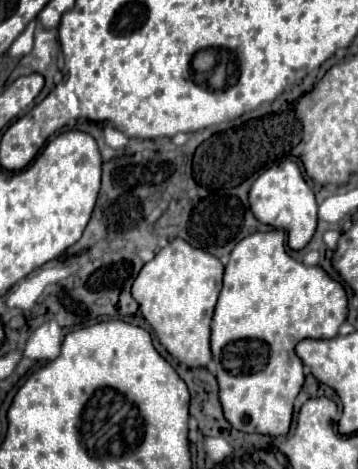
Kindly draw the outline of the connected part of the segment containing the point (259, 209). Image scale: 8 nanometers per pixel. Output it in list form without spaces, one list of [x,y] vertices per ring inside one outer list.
[[[289,157],[276,161],[262,171],[250,188],[250,210],[254,216],[272,228],[284,230],[288,234],[290,250],[302,250],[317,227],[319,202],[314,198],[312,188],[302,178],[300,168]]]

